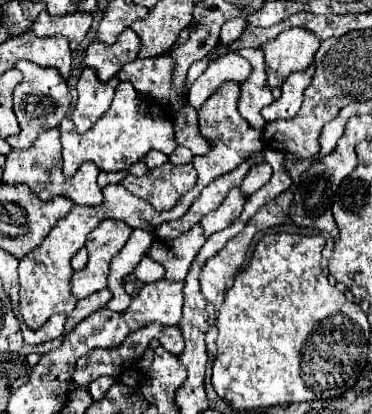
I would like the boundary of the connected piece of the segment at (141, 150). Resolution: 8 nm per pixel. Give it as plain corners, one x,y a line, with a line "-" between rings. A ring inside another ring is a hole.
121,81
117,85
115,99
109,111
89,131
77,133
73,121
67,117
65,121
61,121
59,131
61,131
61,145
63,145
63,173
67,177
71,177
83,161
93,161
103,171
125,171
133,163
141,161
145,153
149,153
151,149
169,155
177,147
173,135
173,123
169,115
157,103
141,105
141,101
137,101
135,87
129,81

